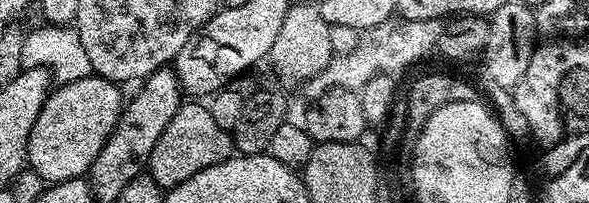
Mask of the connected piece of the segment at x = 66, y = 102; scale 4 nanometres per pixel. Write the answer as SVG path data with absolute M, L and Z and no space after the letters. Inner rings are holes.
M96 76L62 82L50 89L35 128L31 128L28 169L35 171L46 184L85 178L119 120L123 109L121 90L118 83Z

